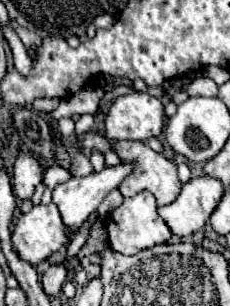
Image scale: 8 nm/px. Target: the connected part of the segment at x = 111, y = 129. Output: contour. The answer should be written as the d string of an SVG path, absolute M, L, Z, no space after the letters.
M132 92L116 98L106 114L106 138L140 140L160 136L164 128L164 106L146 92Z

